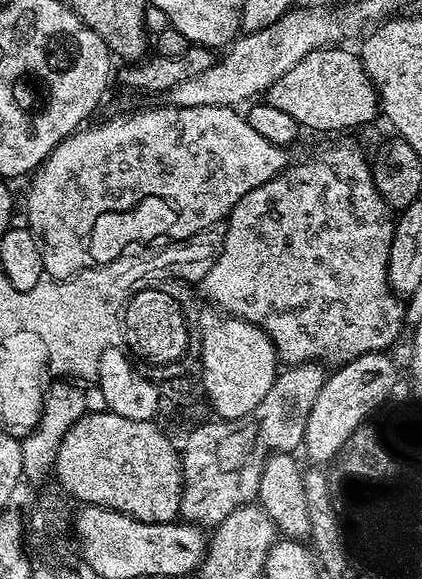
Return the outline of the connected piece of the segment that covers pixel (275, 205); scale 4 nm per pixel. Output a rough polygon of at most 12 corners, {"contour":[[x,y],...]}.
{"contour":[[337,141],[223,225],[204,300],[286,366],[392,350],[394,210]]}

